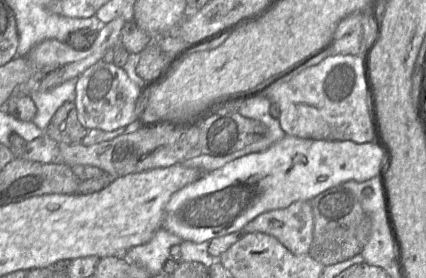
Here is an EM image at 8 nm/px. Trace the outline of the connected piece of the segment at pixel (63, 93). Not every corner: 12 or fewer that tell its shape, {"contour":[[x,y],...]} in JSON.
{"contour":[[77,78],[29,94],[37,112],[33,123],[44,131],[65,102],[74,102]]}

